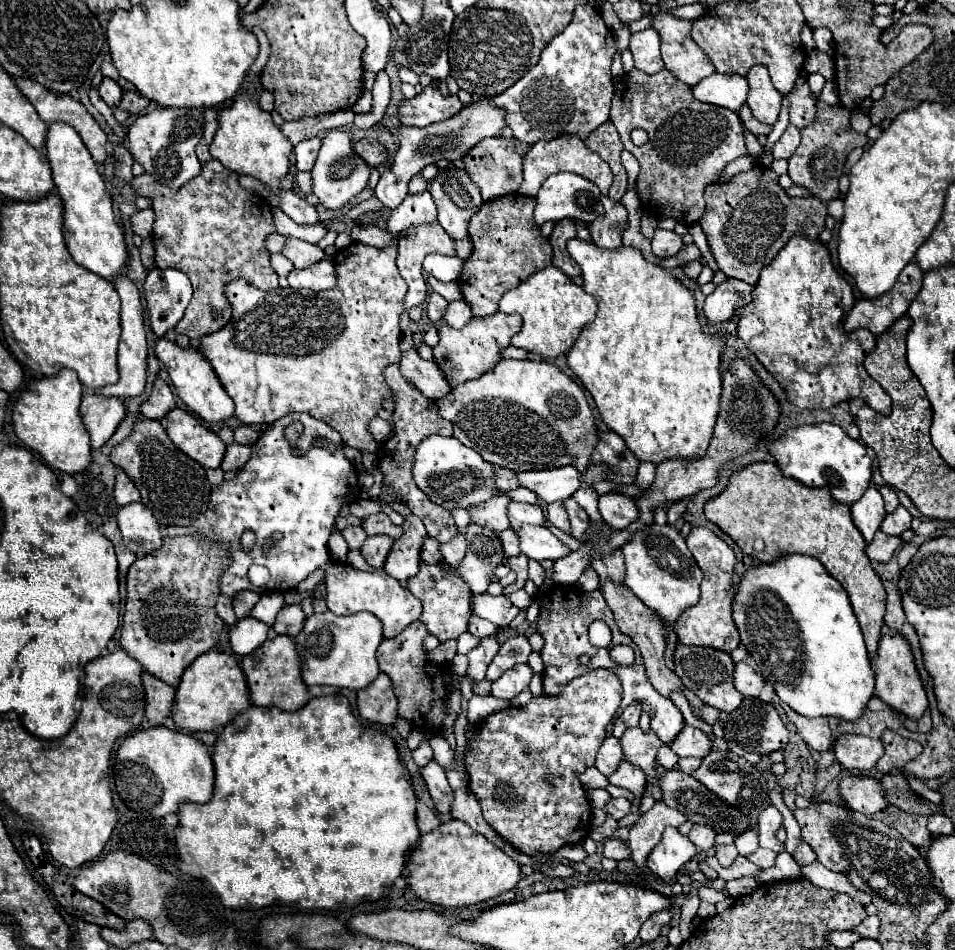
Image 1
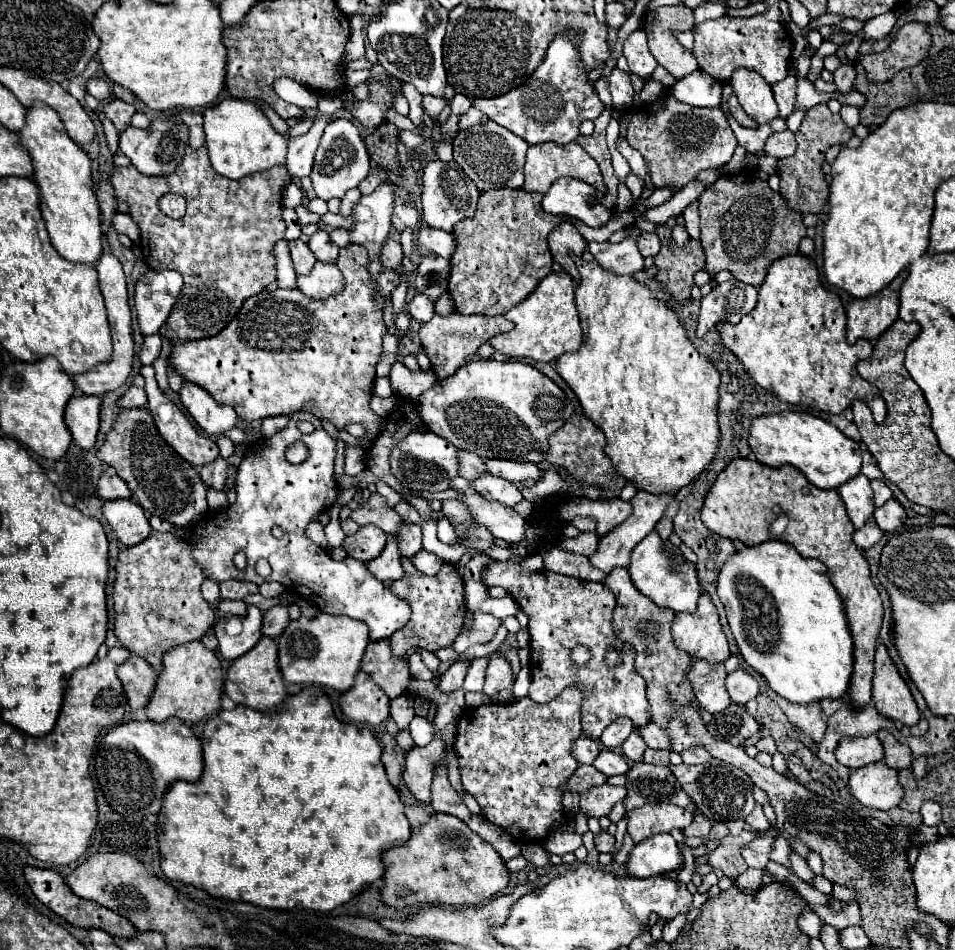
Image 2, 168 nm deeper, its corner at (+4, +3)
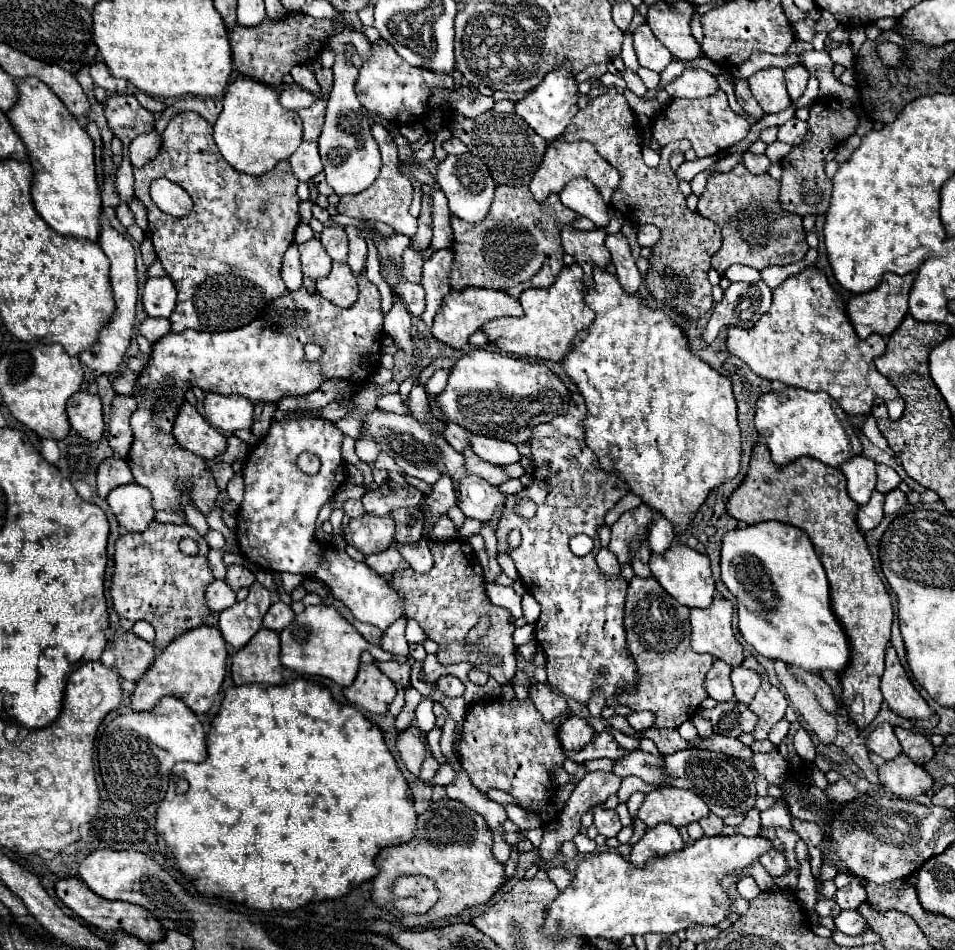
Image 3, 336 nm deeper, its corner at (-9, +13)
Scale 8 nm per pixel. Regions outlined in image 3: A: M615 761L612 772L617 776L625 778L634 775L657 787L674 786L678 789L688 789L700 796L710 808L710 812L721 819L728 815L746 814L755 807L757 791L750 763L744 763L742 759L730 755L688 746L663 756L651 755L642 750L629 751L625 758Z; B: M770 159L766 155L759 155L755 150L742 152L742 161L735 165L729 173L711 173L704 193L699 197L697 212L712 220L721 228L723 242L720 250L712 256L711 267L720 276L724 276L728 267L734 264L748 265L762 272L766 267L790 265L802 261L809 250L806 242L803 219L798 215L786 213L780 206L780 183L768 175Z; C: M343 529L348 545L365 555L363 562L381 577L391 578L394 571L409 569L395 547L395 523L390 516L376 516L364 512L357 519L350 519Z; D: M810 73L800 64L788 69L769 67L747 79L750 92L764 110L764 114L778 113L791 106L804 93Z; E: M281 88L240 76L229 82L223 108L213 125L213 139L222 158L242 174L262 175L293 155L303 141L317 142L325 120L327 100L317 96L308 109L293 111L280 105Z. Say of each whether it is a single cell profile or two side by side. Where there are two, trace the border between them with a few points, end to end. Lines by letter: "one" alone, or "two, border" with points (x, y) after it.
A: two, border (663, 756), (661, 766), (667, 785)
B: two, border (739, 163), (743, 164), (754, 174), (767, 172)
C: two, border (394, 544), (390, 544), (379, 552), (365, 555)
D: two, border (785, 70), (784, 85), (787, 95), (792, 101)
E: two, border (297, 111), (301, 121), (303, 140)

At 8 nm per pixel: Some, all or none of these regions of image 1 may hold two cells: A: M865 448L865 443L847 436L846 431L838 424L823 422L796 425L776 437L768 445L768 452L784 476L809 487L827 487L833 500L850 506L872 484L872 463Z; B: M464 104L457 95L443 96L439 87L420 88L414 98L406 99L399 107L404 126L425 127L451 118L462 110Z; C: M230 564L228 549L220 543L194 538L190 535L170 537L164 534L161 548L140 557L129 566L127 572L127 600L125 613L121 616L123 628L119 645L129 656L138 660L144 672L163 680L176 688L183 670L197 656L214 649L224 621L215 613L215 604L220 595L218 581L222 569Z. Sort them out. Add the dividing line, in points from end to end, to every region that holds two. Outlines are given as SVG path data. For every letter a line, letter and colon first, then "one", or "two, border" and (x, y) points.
A: one
B: one
C: one

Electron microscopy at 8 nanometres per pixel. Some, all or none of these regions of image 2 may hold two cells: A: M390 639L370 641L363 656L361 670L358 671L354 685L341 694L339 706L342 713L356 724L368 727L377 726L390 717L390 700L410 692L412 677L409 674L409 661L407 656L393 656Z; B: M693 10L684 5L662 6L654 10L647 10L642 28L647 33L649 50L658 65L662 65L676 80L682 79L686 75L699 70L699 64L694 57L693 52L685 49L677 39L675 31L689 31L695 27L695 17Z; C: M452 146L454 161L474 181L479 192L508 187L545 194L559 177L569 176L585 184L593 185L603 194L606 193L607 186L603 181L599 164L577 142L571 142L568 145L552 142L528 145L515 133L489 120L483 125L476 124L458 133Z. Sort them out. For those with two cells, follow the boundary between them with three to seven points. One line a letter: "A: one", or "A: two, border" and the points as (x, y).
A: two, border (361, 670), (364, 670), (372, 678), (389, 700)
B: one
C: two, border (530, 145), (526, 150), (523, 164), (522, 187)

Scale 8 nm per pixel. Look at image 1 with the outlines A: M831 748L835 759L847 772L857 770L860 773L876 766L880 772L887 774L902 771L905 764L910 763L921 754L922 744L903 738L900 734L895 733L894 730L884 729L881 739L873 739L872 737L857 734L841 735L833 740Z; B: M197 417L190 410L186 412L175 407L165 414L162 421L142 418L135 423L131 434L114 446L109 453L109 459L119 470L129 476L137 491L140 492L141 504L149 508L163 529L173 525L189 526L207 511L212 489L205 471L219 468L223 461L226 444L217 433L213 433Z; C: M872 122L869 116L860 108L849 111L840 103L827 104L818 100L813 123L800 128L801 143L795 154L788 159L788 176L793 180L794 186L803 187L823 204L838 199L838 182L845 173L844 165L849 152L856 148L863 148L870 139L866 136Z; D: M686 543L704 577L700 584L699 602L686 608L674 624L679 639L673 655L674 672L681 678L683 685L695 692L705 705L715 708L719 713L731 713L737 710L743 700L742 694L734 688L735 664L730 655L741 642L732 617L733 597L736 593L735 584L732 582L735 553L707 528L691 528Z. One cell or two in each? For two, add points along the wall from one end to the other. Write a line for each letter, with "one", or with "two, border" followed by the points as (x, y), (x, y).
A: two, border (881, 739), (883, 753), (876, 762), (876, 765)
B: two, border (162, 421), (161, 425), (172, 443), (206, 468)
C: two, border (850, 111), (850, 126), (859, 133), (865, 134)
D: two, border (678, 643), (703, 645), (729, 653)

